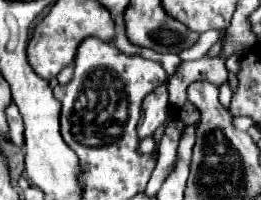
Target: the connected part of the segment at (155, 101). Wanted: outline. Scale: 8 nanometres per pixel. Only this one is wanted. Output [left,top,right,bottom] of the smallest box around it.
[137,84,169,140]

